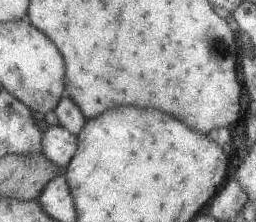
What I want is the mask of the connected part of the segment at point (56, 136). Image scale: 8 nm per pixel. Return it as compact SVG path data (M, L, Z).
M50 126L43 132L43 153L61 171L70 164L77 151L77 136L61 126Z

